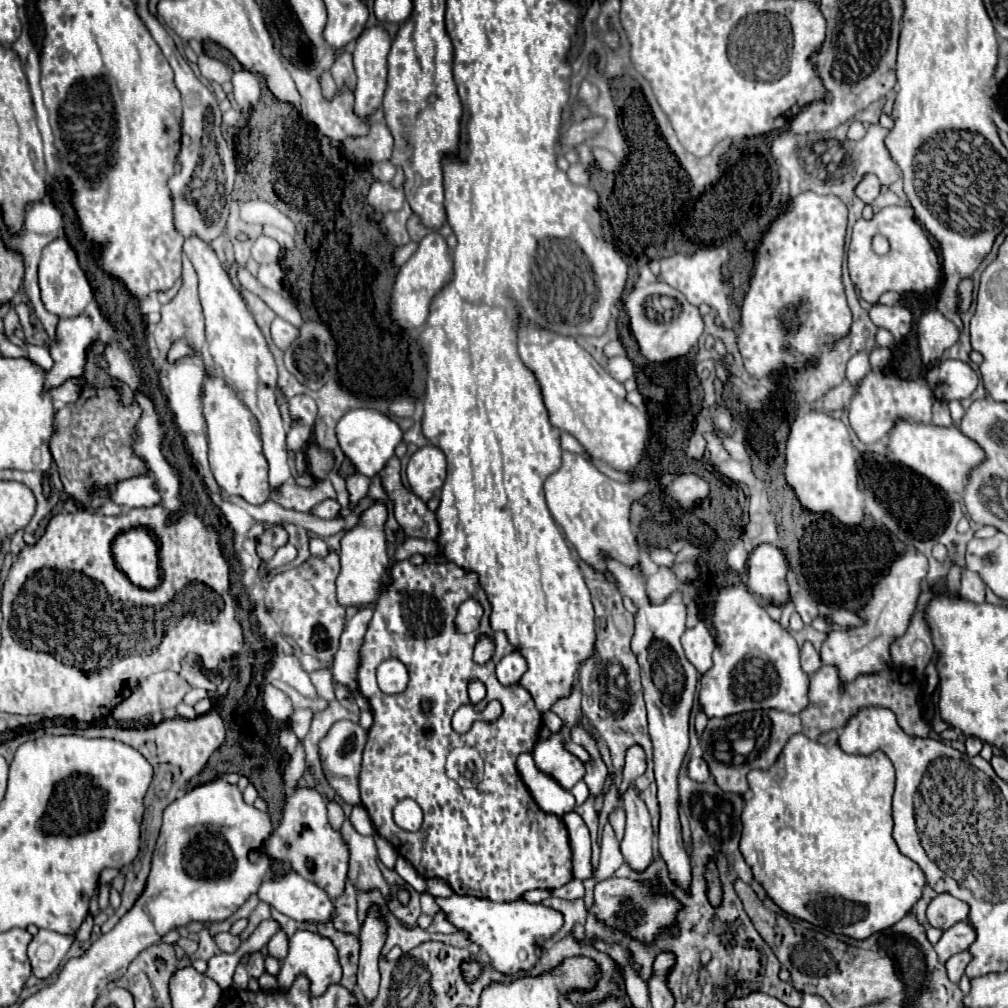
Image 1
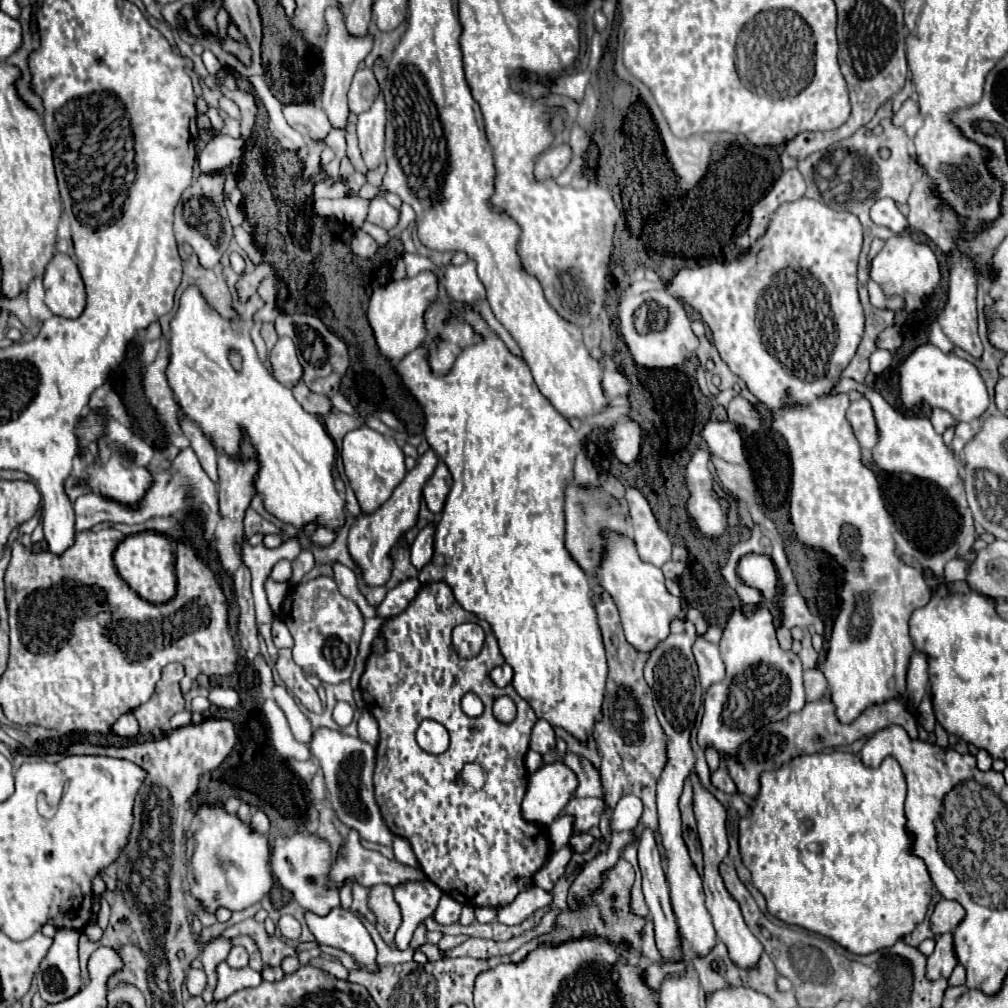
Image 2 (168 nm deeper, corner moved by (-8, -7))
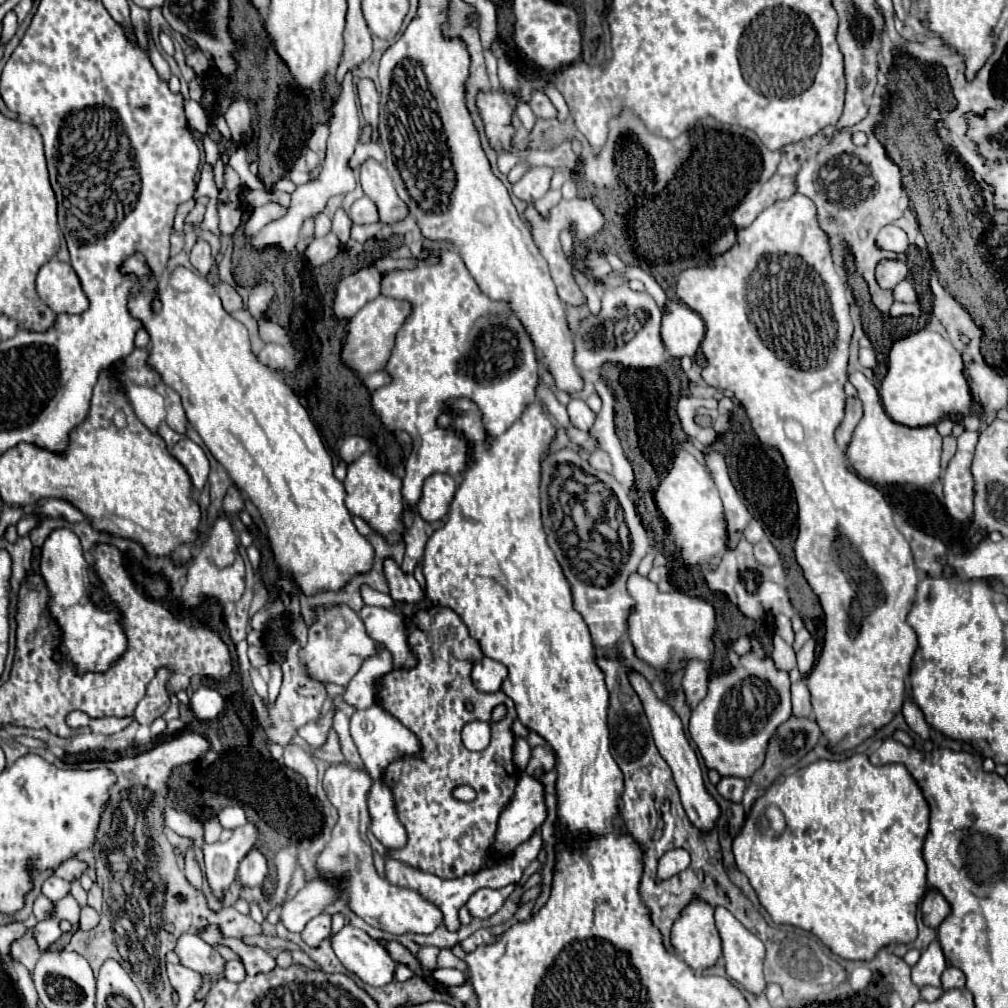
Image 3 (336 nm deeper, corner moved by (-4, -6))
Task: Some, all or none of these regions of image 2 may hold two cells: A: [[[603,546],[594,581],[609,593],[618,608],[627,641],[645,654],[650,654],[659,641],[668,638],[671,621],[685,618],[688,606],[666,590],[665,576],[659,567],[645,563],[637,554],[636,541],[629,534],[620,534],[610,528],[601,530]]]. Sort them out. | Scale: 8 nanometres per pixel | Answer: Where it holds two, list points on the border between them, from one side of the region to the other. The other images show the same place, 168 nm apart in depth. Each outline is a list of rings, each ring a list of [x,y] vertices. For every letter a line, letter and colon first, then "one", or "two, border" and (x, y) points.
A: one

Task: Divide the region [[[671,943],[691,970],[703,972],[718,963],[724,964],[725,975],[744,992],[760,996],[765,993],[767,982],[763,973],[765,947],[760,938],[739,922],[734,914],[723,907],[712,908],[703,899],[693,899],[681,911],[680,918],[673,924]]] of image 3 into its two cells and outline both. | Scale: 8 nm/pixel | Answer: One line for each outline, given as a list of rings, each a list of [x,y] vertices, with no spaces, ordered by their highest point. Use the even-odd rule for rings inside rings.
[[[693,899],[681,911],[680,918],[673,924],[671,943],[674,952],[679,955],[691,970],[703,972],[723,961],[722,941],[715,924],[715,908],[703,899]]]
[[[723,907],[715,909],[715,924],[722,941],[723,961],[725,975],[731,982],[738,985],[744,992],[760,996],[765,993],[767,982],[763,973],[765,962],[765,947],[760,938],[739,922],[734,914]]]

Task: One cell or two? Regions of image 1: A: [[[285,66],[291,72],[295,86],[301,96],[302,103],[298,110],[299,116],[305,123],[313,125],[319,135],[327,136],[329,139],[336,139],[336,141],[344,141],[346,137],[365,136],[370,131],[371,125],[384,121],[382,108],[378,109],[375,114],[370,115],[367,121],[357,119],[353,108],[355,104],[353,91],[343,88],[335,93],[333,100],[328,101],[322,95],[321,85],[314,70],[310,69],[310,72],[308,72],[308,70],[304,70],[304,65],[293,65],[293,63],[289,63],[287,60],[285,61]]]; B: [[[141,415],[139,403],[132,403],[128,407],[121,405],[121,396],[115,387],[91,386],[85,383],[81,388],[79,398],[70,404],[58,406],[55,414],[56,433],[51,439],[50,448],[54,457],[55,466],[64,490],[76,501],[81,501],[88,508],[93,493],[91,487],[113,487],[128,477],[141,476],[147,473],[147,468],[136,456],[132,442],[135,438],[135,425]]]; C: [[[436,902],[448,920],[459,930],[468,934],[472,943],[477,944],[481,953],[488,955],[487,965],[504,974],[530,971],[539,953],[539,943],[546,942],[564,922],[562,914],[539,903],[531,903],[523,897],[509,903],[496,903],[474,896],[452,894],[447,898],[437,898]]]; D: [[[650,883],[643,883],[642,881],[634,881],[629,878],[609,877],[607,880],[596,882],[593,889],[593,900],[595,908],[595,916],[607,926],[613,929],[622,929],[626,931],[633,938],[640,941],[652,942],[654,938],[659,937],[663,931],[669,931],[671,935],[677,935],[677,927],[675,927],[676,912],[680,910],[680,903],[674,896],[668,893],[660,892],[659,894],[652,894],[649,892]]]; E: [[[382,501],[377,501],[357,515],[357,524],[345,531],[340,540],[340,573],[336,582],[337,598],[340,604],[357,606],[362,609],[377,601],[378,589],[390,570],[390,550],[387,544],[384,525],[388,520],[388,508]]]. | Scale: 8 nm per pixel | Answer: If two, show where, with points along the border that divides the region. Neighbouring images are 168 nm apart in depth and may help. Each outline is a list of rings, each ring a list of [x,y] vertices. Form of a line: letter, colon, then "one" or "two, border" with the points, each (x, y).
A: one
B: one
C: one
D: one
E: one

